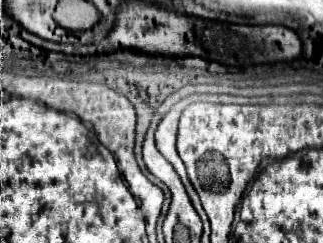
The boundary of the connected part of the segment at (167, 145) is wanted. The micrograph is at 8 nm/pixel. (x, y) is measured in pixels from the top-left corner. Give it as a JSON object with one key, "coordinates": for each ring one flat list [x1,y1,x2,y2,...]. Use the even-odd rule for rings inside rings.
{"coordinates":[[193,94,193,96,187,96,187,98,183,98,183,100,179,100,179,102,163,116,163,120,159,122,159,126,157,126,157,130,155,130,155,142,157,142,159,152,175,166,175,170,177,170,177,174,179,174,179,178,183,180,183,184,185,184,187,190,195,190,195,188,191,186,191,182,189,182,189,178,187,178,187,172,185,172,185,166,183,166,183,162,181,162,177,150,175,150,175,136,177,136,177,122,179,122,179,116,181,116,183,108,185,108,187,104,191,104,191,102,195,102,195,100,203,100,203,96]]}

